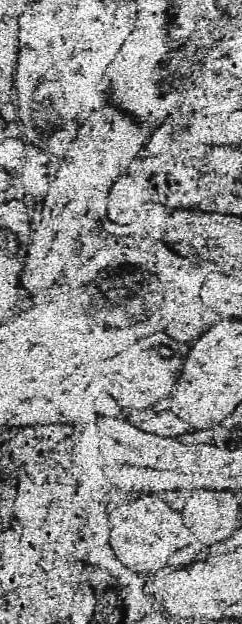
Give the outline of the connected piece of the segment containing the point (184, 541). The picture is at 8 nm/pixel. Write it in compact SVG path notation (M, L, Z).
M156 493L144 495L138 501L126 501L112 513L112 551L120 563L138 571L138 573L156 573L164 569L170 557L190 545L194 537L184 527L180 513L172 511Z

